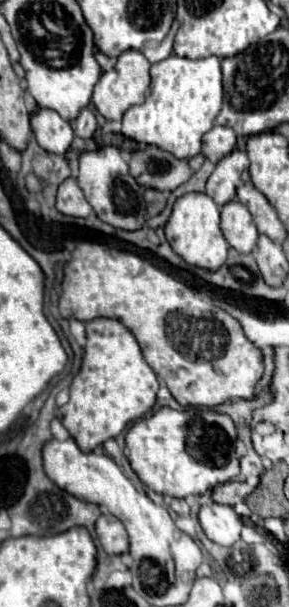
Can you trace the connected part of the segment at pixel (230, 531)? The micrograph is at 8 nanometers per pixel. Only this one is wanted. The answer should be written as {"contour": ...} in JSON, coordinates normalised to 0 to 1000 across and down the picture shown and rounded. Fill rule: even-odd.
{"contour":[[[699,832],[685,855],[713,885],[754,898],[803,901],[830,888],[837,855],[810,845],[796,832]]]}

